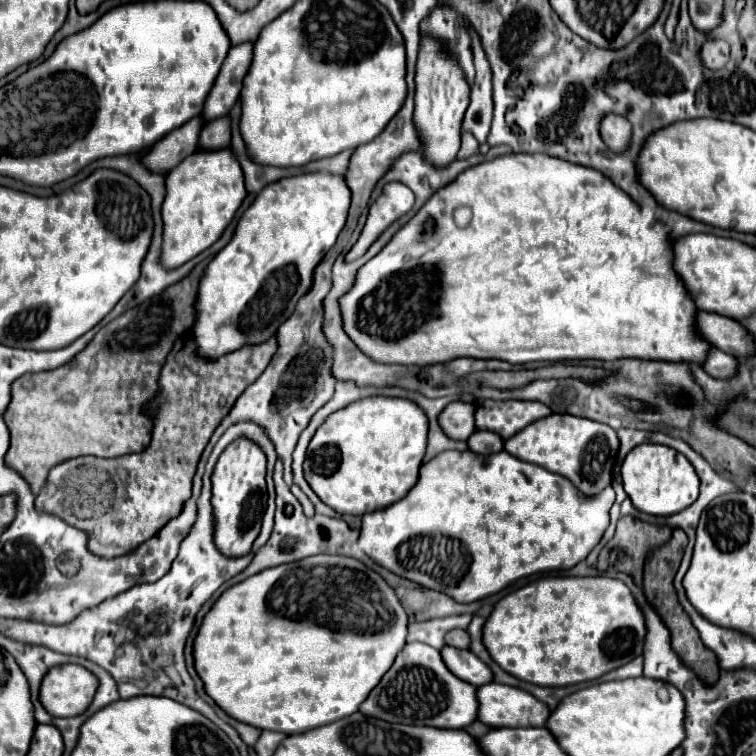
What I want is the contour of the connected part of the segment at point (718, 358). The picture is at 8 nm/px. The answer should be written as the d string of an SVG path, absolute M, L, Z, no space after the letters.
M711 348L709 356L707 356L707 362L703 364L703 370L705 370L707 374L711 374L713 378L729 380L729 378L737 376L737 372L739 372L739 362L737 362L733 356L721 352L719 348Z

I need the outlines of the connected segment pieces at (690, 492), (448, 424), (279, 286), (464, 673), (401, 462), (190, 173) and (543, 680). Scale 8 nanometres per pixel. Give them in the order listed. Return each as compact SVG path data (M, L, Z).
M661 444L635 446L621 464L621 478L633 506L653 516L677 514L691 506L699 496L699 478L689 460L673 448Z
M451 402L443 412L441 412L441 428L445 430L447 436L455 440L467 440L475 432L473 424L473 404L469 402Z
M313 172L313 174L301 174L301 176L293 176L293 178L283 178L275 184L269 184L265 186L259 196L255 198L255 202L243 212L237 228L235 228L235 234L231 238L231 242L207 264L205 268L205 274L201 278L201 284L199 284L199 292L197 292L197 300L195 300L195 322L193 322L193 342L195 342L195 348L197 348L197 356L205 358L205 360L219 360L221 356L227 356L229 352L235 352L237 348L243 348L243 346L257 346L257 344L263 344L265 340L273 338L277 334L277 328L293 314L293 308L297 306L299 298L305 296L311 288L311 282L313 282L313 272L317 268L317 264L323 260L323 256L329 252L329 248L337 242L337 236L341 232L341 228L345 226L345 218L347 218L347 210L349 210L349 204L351 204L351 192L343 180L343 176L335 176L335 174L327 174L327 172Z
M453 646L441 648L441 658L445 666L461 680L473 684L473 686L483 686L493 680L491 670L471 652L471 650L459 650Z
M369 396L365 400L357 400L341 412L333 412L333 416L329 416L329 420L325 420L325 424L315 432L303 464L305 480L313 492L339 514L363 516L367 512L387 508L405 498L415 486L427 448L427 434L429 420L417 404L411 404L411 400L391 396Z
M229 148L217 152L193 152L165 178L167 196L161 206L163 248L161 264L175 270L219 240L237 208L247 196L243 172Z
M539 578L501 598L483 626L483 646L511 676L537 686L597 680L643 652L645 620L629 588L615 578Z

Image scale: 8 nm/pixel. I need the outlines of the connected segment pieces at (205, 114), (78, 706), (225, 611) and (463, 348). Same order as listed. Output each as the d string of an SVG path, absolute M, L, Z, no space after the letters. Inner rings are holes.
M239 44L229 50L223 68L205 100L205 108L201 112L205 124L225 116L233 108L233 104L239 98L241 82L249 70L251 56L253 56L253 44Z
M77 664L51 668L39 692L39 702L55 718L69 718L85 712L97 690L97 678Z
M317 554L317 556L303 558L299 562L289 562L289 564L277 566L277 568L269 568L265 572L259 572L257 576L251 576L249 580L243 580L243 582L227 588L201 622L201 628L193 642L193 662L195 662L195 670L197 670L199 678L205 684L205 692L231 718L241 720L243 724L253 724L255 728L263 728L263 730L301 734L311 728L335 722L339 718L345 718L345 716L357 712L359 704L379 684L381 676L387 672L387 668L393 664L395 656L405 646L405 636L407 636L407 614L405 614L403 606L399 604L393 588L377 572L373 572L371 568L367 568L363 562L359 562L355 558Z
M509 154L495 160L481 162L457 176L453 184L441 188L393 238L391 242L371 258L357 274L357 282L341 298L341 312L347 336L363 350L369 358L381 364L437 364L453 358L497 358L511 364L527 362L559 362L559 360L619 360L619 358L639 358L639 360L681 360L685 364L699 364L709 352L709 344L697 336L693 328L693 300L685 292L685 284L673 272L673 240L669 236L671 228L657 224L657 220L647 220L643 210L615 188L611 180L605 180L601 172L593 168L581 168L579 164L569 164L561 158L545 154ZM461 206L469 206L473 212L471 222L459 228L453 222L453 212Z

